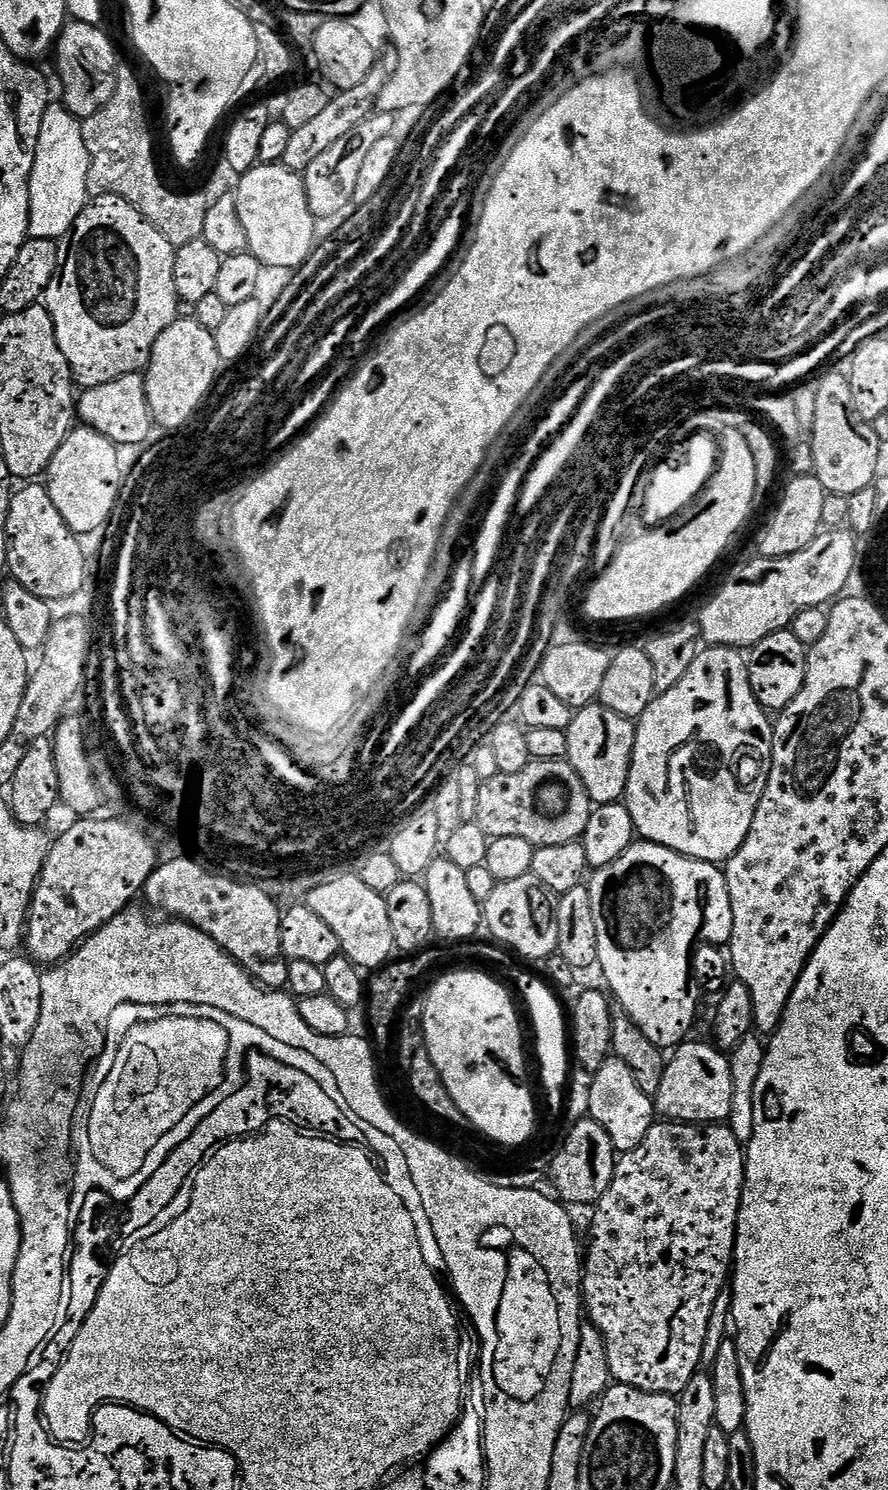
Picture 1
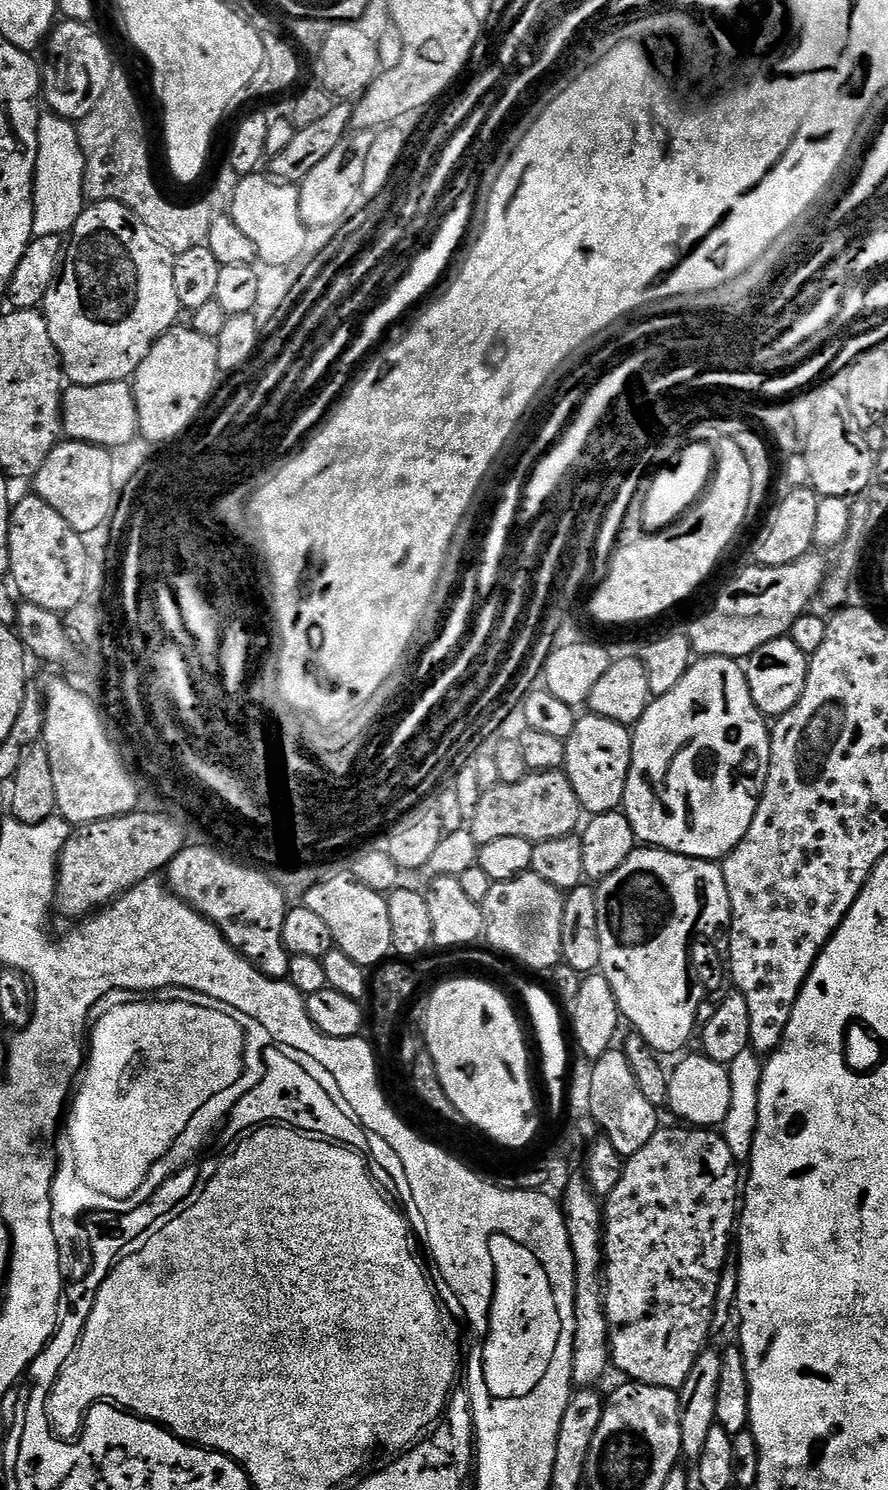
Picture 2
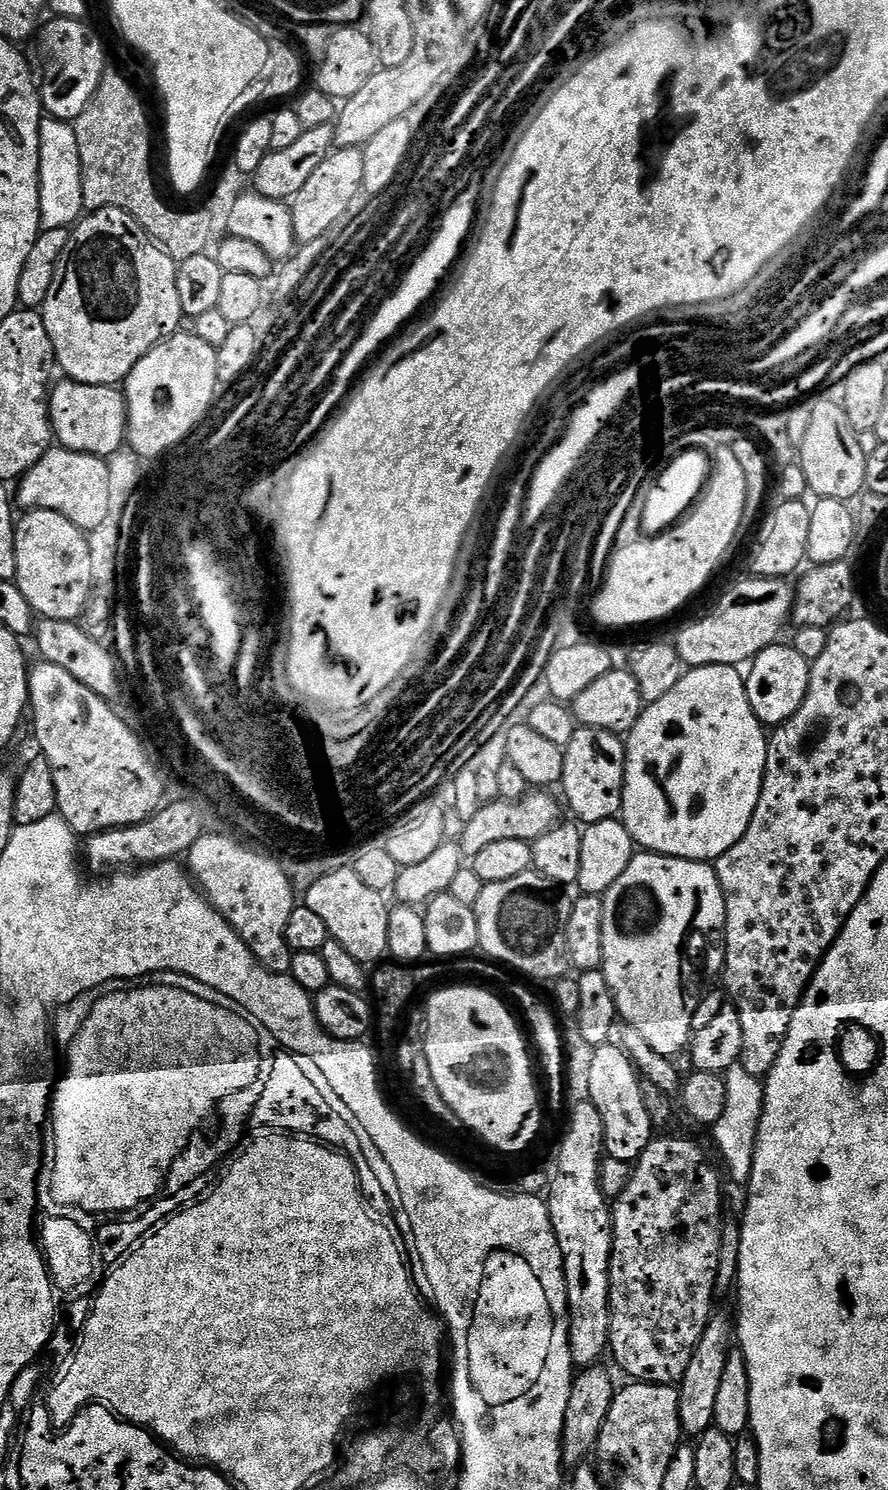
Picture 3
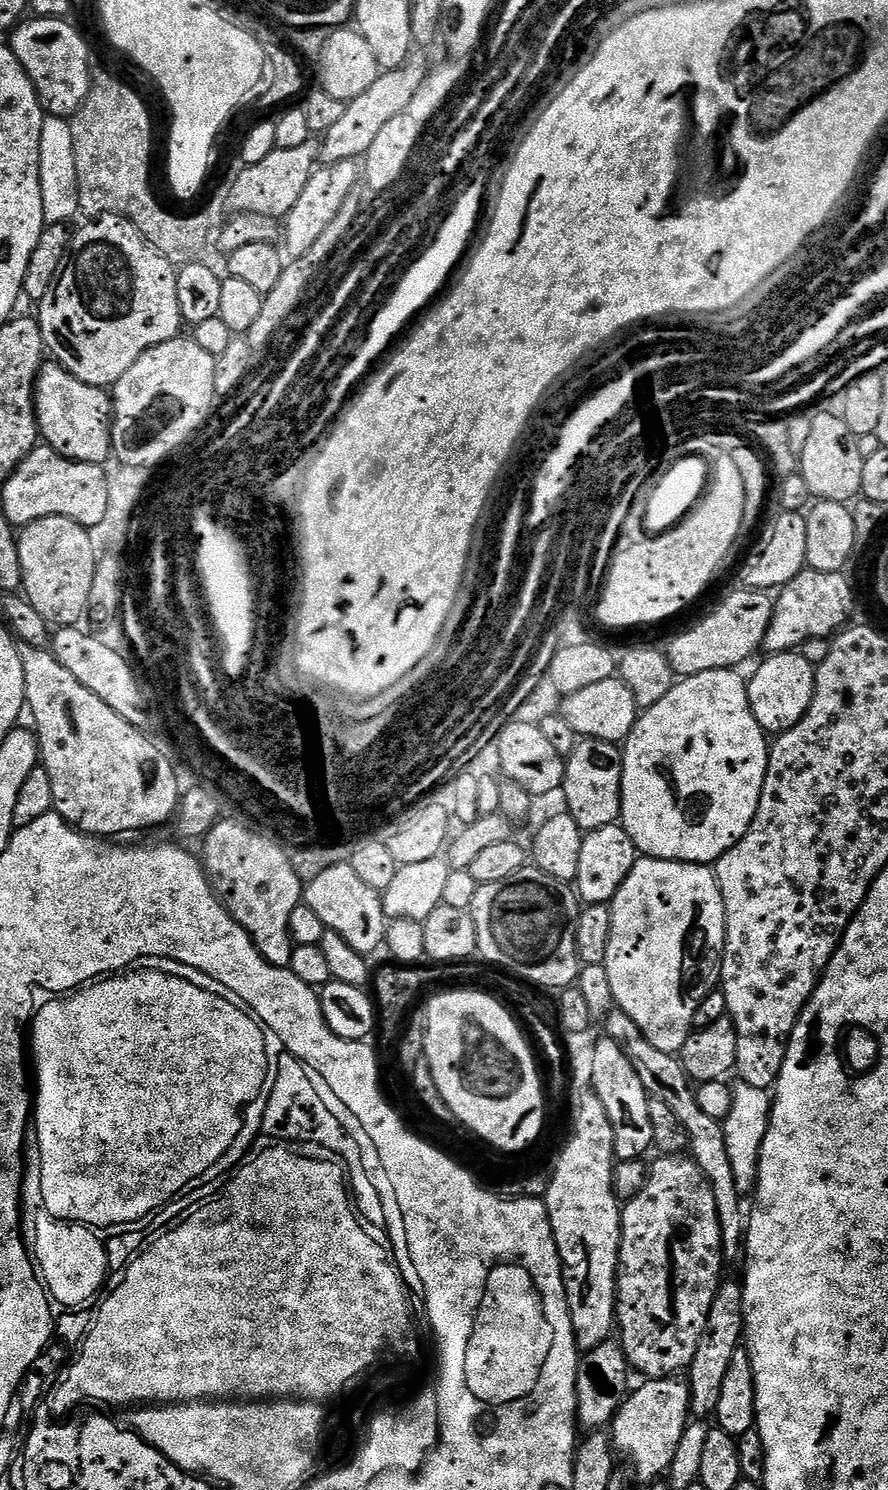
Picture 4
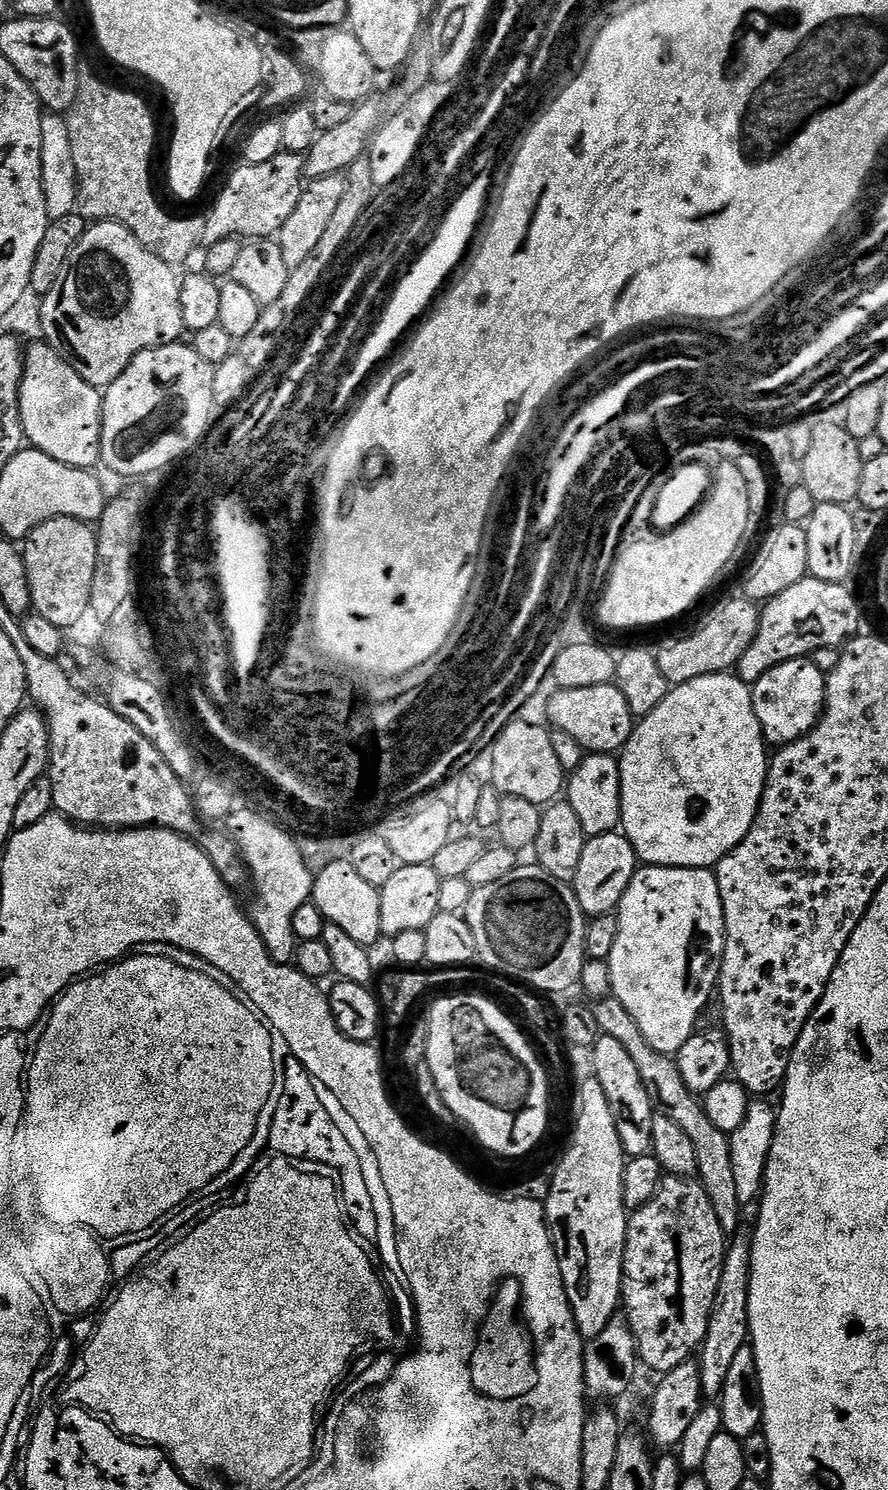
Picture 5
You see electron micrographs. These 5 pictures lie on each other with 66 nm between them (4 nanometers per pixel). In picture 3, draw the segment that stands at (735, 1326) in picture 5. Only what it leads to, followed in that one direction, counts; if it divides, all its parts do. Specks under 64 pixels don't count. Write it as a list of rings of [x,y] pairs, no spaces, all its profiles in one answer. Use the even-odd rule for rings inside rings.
[[[713,1314],[708,1320],[708,1325],[704,1327],[702,1338],[690,1358],[690,1366],[686,1366],[686,1374],[680,1379],[678,1391],[680,1393],[680,1426],[685,1433],[688,1432],[692,1438],[698,1438],[708,1428],[714,1425],[714,1405],[718,1403],[718,1389],[722,1386],[722,1374],[726,1371],[728,1355],[734,1347],[734,1320],[730,1315],[720,1316]]]

